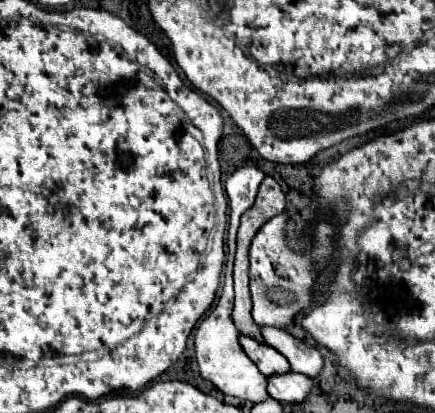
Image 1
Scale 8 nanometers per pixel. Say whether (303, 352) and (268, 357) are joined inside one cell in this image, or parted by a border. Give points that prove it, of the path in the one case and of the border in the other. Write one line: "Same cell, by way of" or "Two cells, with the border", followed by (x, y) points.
Two cells, with the border (263, 341), (267, 345), (273, 346), (276, 350), (278, 350), (278, 352), (282, 354), (282, 356), (286, 358), (286, 360), (289, 362), (291, 369)

